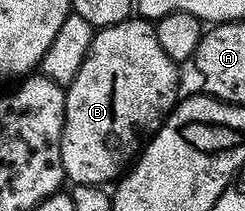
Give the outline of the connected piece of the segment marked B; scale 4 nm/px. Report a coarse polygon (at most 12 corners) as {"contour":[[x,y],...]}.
{"contour":[[155,25],[94,33],[65,88],[63,175],[107,186],[180,99]]}

